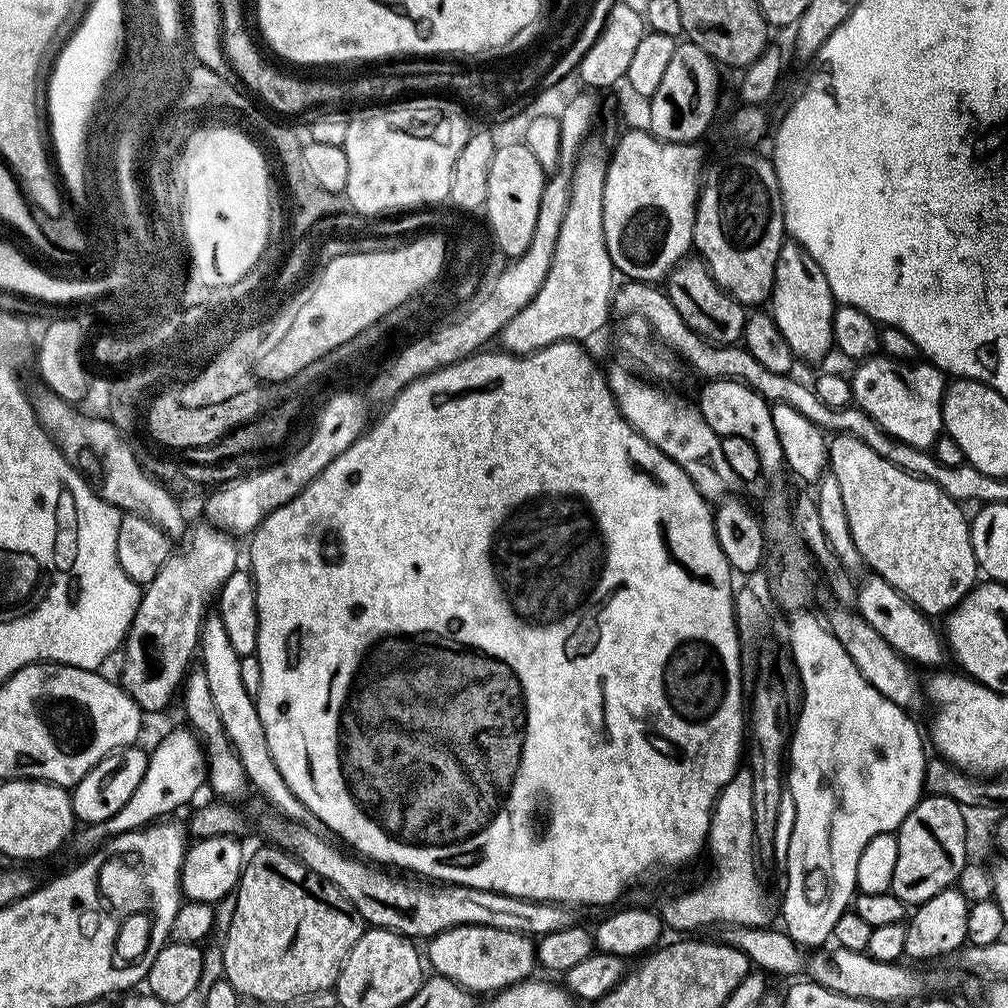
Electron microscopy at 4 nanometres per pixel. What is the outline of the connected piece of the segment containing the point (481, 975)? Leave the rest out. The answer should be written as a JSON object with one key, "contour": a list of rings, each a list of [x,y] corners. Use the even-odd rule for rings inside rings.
{"contour":[[[458,926],[427,941],[426,960],[431,971],[438,976],[445,976],[467,992],[495,994],[504,989],[521,984],[523,980],[537,971],[536,944],[533,937],[514,934],[514,930],[498,930],[490,926]]]}

